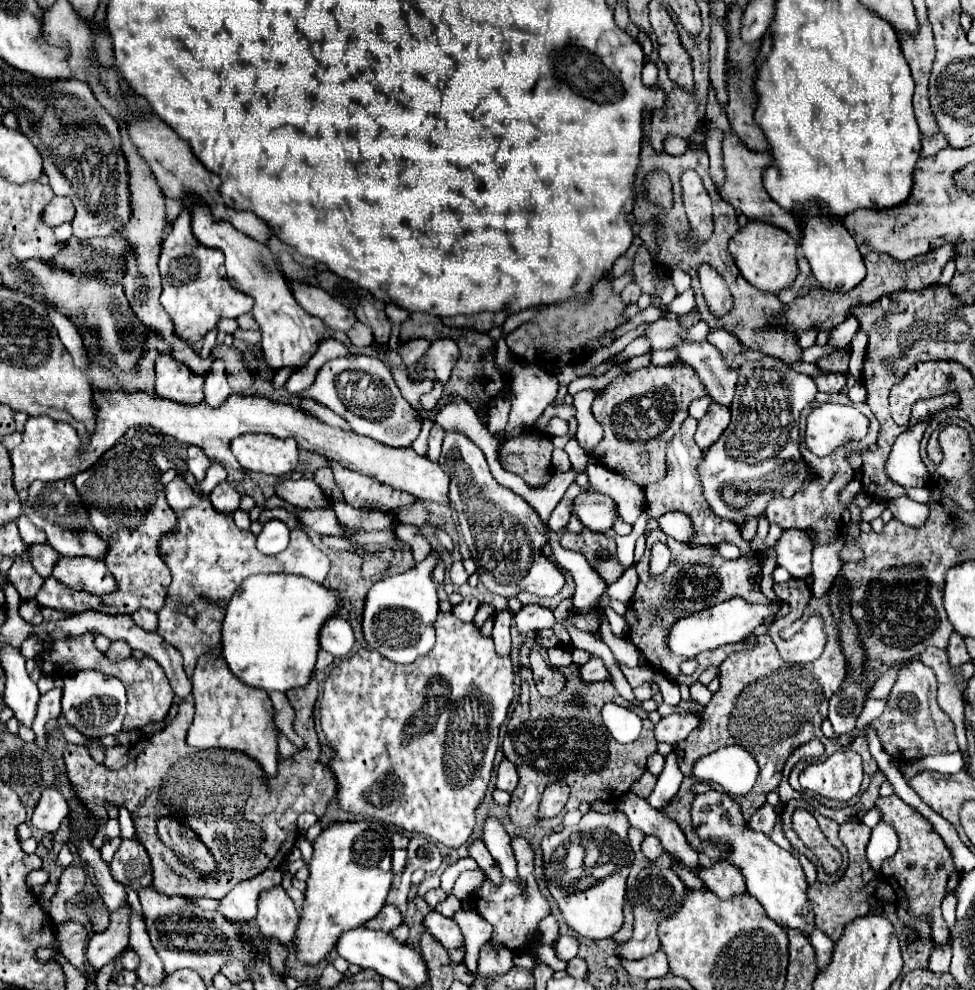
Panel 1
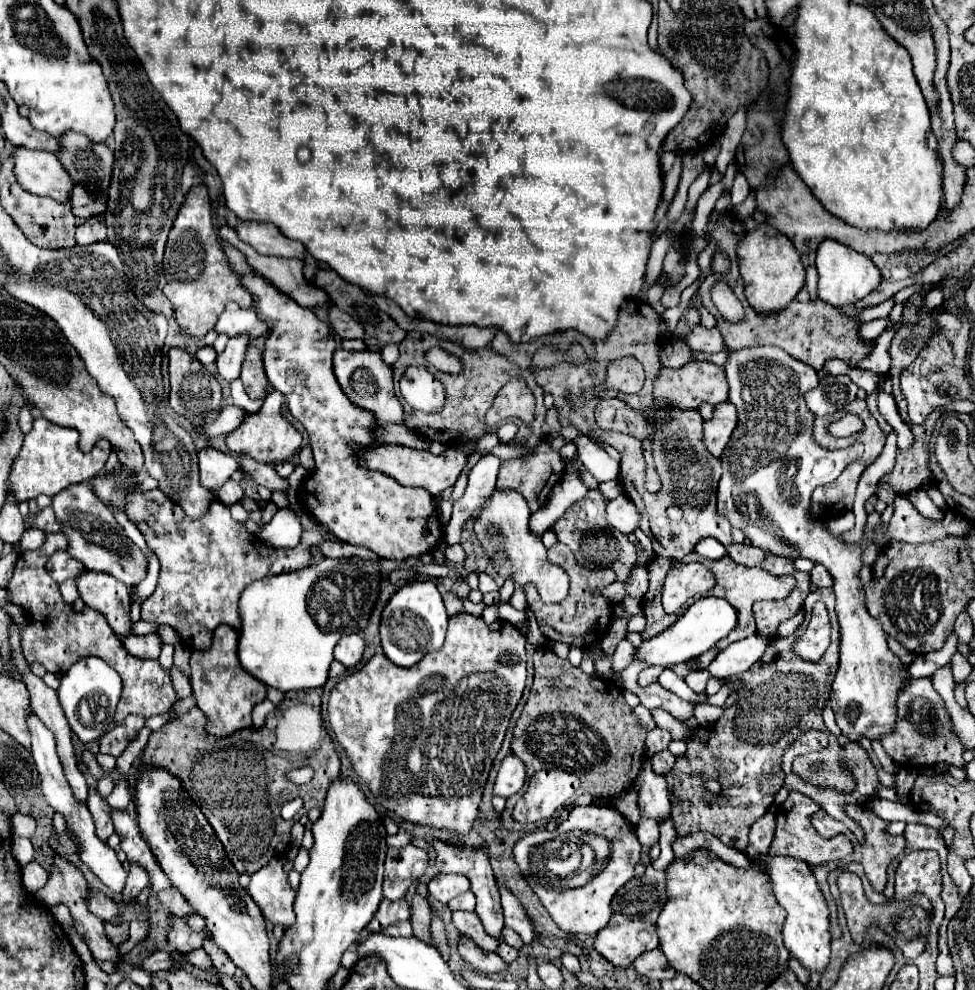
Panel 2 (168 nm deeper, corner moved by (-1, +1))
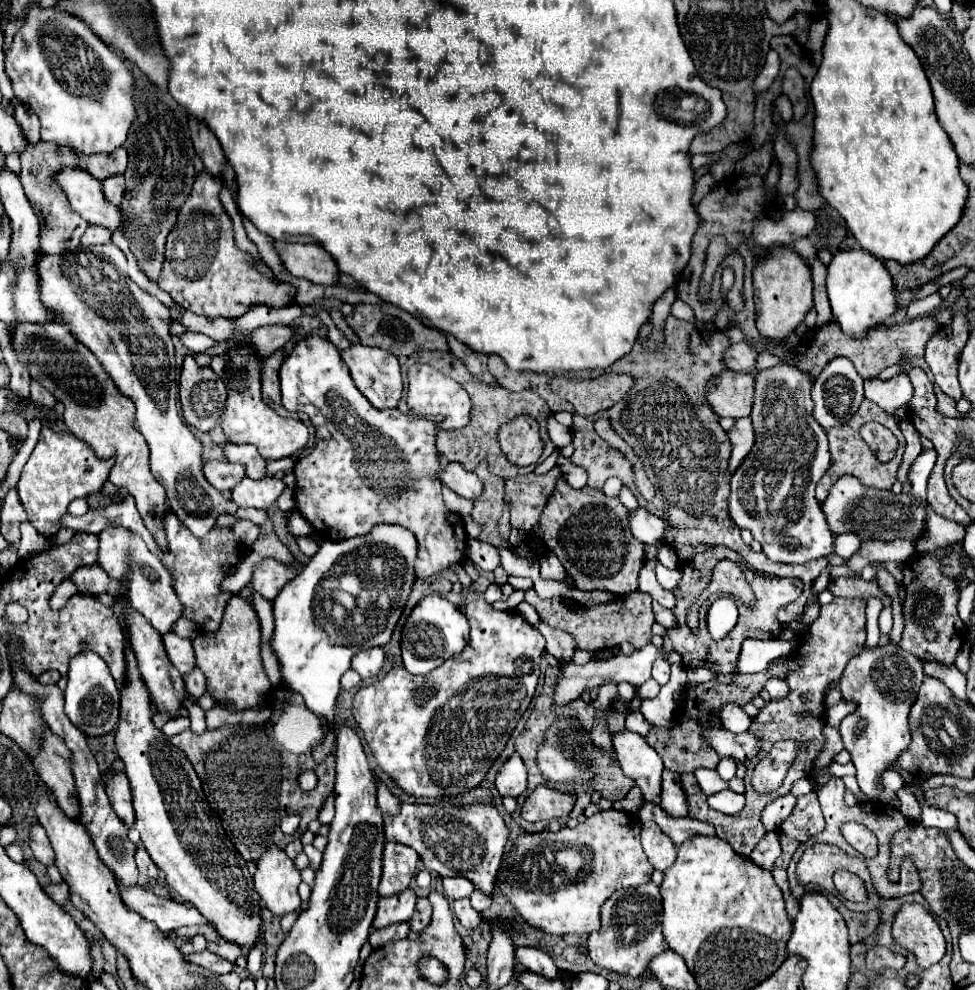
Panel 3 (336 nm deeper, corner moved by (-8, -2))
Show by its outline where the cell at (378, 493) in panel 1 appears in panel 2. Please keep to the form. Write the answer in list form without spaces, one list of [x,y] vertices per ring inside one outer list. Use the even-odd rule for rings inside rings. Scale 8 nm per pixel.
[[[223,241],[221,247],[239,283],[253,295],[257,317],[269,327],[263,351],[267,379],[285,395],[289,411],[309,433],[317,467],[307,475],[301,487],[299,499],[303,507],[343,543],[367,547],[383,559],[403,561],[433,551],[443,535],[435,499],[425,489],[401,487],[385,473],[361,469],[353,457],[353,443],[373,445],[375,437],[371,429],[375,427],[375,419],[369,411],[355,407],[345,397],[333,375],[331,357],[337,345],[329,325],[311,309],[299,307],[289,295],[277,291],[273,283],[261,279],[261,275],[245,263],[241,251]]]

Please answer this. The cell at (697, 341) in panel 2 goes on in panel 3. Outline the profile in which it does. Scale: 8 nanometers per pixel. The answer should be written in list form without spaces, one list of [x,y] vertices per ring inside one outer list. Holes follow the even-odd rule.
[[[746,342],[742,344],[734,344],[726,354],[726,364],[730,370],[734,372],[742,372],[742,374],[756,374],[756,358],[758,352],[754,348],[750,348]]]

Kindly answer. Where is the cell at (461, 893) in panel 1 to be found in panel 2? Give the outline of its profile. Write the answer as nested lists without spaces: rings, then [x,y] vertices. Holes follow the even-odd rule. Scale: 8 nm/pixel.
[[[438,874],[429,881],[429,895],[441,903],[449,903],[453,897],[469,891],[469,879],[462,874]]]

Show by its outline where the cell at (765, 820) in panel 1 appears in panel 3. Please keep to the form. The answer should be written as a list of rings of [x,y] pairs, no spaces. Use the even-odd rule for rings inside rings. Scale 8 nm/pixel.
[[[766,832],[762,842],[758,842],[758,846],[750,854],[752,862],[756,862],[760,868],[766,868],[766,870],[772,870],[778,856],[780,856],[780,842],[776,832]]]

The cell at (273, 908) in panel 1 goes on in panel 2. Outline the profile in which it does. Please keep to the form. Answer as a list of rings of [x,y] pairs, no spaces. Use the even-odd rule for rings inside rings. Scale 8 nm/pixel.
[[[273,859],[265,867],[255,871],[251,875],[247,891],[261,909],[263,917],[273,925],[287,929],[295,923],[295,891],[287,883],[287,875],[283,873],[283,863],[279,859]]]

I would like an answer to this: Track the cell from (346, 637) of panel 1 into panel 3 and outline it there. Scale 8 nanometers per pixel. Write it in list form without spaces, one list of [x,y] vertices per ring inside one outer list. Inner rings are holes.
[[[382,648],[362,650],[352,660],[352,668],[362,676],[362,680],[378,676],[382,666],[384,666],[384,650]]]

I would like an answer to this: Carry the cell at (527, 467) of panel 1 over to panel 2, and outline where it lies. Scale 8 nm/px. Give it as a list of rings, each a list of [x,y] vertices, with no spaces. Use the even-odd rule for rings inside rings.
[[[547,439],[547,441],[541,441],[541,443],[533,449],[531,455],[521,457],[521,459],[505,461],[505,463],[501,465],[501,469],[499,469],[497,487],[499,487],[499,489],[517,489],[517,491],[527,499],[529,509],[531,509],[531,511],[537,511],[537,509],[541,509],[541,507],[547,503],[547,499],[549,499],[553,487],[557,485],[559,477],[563,475],[563,471],[565,471],[565,463],[561,461],[559,451],[555,451],[555,449],[551,447],[551,441]]]

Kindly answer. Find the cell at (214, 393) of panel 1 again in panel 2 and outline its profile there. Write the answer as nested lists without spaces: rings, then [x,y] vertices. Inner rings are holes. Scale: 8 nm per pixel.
[[[231,337],[225,351],[217,357],[215,365],[217,365],[217,373],[223,381],[231,383],[233,379],[239,377],[239,371],[241,371],[241,363],[243,363],[243,357],[245,357],[245,351],[247,351],[247,345],[249,345],[249,337]]]

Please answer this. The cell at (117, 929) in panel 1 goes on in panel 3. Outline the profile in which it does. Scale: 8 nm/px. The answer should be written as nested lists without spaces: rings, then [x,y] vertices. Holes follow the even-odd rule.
[[[138,846],[138,850],[136,850],[136,864],[140,870],[140,884],[142,886],[158,876],[158,866],[154,866],[154,862],[148,856],[148,852],[144,850],[144,846]]]

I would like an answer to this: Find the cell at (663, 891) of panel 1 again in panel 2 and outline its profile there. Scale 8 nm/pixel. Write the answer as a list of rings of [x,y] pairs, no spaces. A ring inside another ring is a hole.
[[[647,867],[643,877],[633,877],[629,883],[625,883],[615,899],[613,899],[613,917],[605,929],[601,929],[595,937],[595,949],[613,965],[629,967],[641,953],[653,951],[659,947],[655,921],[661,913],[661,907],[665,907],[667,899],[667,887],[665,887],[665,871],[655,871],[653,867]]]

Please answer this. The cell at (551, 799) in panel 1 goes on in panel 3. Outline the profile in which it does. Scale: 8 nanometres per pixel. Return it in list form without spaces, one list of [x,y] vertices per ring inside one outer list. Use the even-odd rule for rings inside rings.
[[[538,786],[522,806],[522,816],[528,822],[538,820],[560,820],[572,812],[574,806],[574,794],[570,792],[558,792],[548,786]]]

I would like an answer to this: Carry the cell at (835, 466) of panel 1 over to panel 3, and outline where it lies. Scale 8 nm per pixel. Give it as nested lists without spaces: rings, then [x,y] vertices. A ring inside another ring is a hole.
[[[864,400],[862,406],[860,406],[860,412],[858,412],[848,424],[840,426],[840,428],[828,430],[828,440],[830,440],[832,466],[826,470],[824,478],[820,478],[820,482],[816,484],[816,500],[818,500],[818,502],[824,502],[824,498],[828,496],[830,486],[832,486],[840,476],[844,476],[844,474],[856,476],[856,478],[858,478],[862,484],[866,484],[868,488],[878,488],[878,490],[890,490],[890,488],[892,488],[892,484],[896,482],[896,472],[898,472],[898,468],[900,468],[900,464],[902,464],[904,448],[906,448],[906,440],[904,440],[904,436],[902,436],[902,432],[900,432],[900,428],[898,428],[898,420],[896,420],[894,416],[884,414],[884,410],[880,410],[880,406],[876,406],[874,402]],[[870,420],[878,420],[880,424],[884,424],[884,426],[890,428],[890,430],[896,434],[896,438],[900,440],[898,454],[896,454],[896,458],[890,460],[888,464],[882,464],[882,462],[878,462],[876,458],[872,458],[872,452],[870,452],[868,444],[860,438],[860,428],[862,428],[866,422],[870,422]]]

